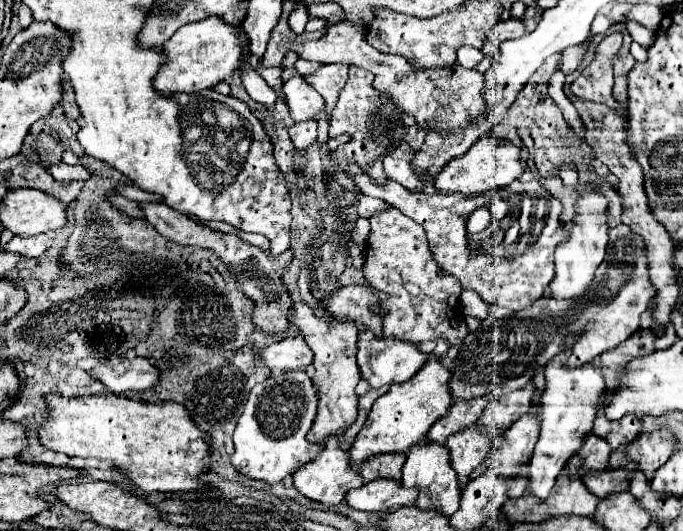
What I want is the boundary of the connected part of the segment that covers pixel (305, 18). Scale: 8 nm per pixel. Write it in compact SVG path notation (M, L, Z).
M299 4L292 11L289 17L289 26L296 35L300 35L305 31L305 26L309 21L309 16L307 12L307 7L305 5Z

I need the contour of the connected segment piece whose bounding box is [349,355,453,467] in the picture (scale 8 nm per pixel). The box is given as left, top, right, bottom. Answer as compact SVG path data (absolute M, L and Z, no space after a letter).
M429 357L423 369L419 369L409 381L391 385L391 389L375 401L375 407L371 409L367 423L355 437L355 443L351 447L351 463L357 467L361 461L365 461L371 455L377 453L393 453L393 451L405 451L417 443L421 443L427 437L427 431L431 425L441 419L451 403L451 387L449 387L451 371L441 363L439 357Z

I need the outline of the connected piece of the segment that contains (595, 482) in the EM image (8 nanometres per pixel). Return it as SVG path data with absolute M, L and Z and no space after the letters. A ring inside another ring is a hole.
M625 467L617 469L617 471L607 471L607 469L591 471L591 475L583 477L585 485L589 487L589 491L593 495L597 495L599 499L603 499L605 495L611 495L611 493L627 489L627 479L629 479L629 471Z

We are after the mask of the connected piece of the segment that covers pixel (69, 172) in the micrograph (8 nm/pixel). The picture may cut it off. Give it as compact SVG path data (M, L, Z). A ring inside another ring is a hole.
M55 165L55 167L49 167L49 173L57 179L57 181L87 181L91 177L91 171L85 169L83 165L77 165L77 167L71 167L71 165Z

